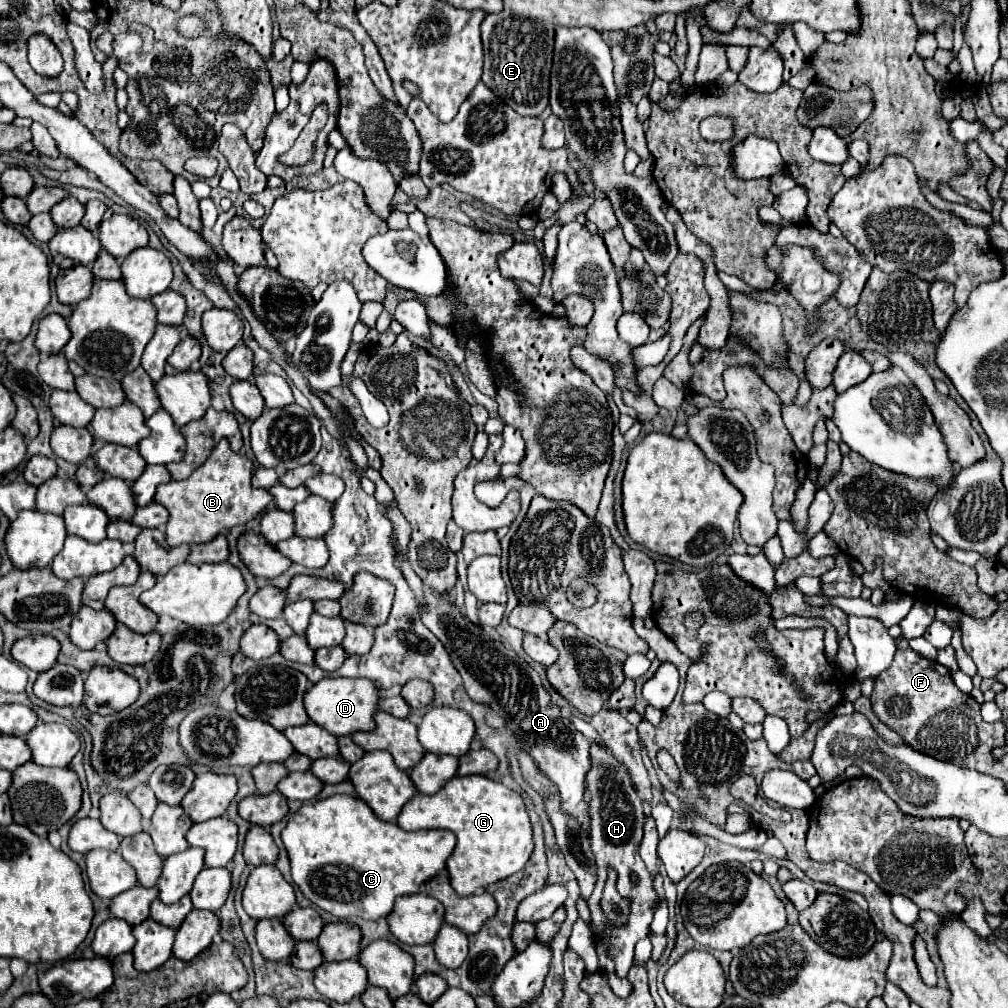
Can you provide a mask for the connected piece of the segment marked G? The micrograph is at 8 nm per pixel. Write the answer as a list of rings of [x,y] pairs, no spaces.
[[[487,776],[453,778],[435,796],[413,796],[413,800],[403,806],[397,824],[405,830],[447,828],[457,836],[457,846],[447,860],[447,870],[459,896],[477,894],[489,884],[523,870],[533,852],[533,828],[523,798]]]

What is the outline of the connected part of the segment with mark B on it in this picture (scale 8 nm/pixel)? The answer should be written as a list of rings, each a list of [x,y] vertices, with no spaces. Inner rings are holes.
[[[221,440],[211,456],[205,460],[205,464],[199,466],[189,478],[173,480],[159,486],[155,502],[167,506],[171,514],[165,530],[169,546],[195,546],[211,542],[217,534],[227,532],[233,526],[247,524],[249,520],[259,516],[273,498],[269,490],[253,490],[251,476],[253,462],[247,456],[233,452],[227,440]]]

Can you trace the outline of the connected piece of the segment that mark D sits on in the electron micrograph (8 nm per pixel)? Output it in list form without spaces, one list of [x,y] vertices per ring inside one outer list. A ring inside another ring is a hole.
[[[323,678],[305,694],[305,710],[309,718],[335,736],[375,730],[375,712],[379,706],[379,690],[369,678]]]

